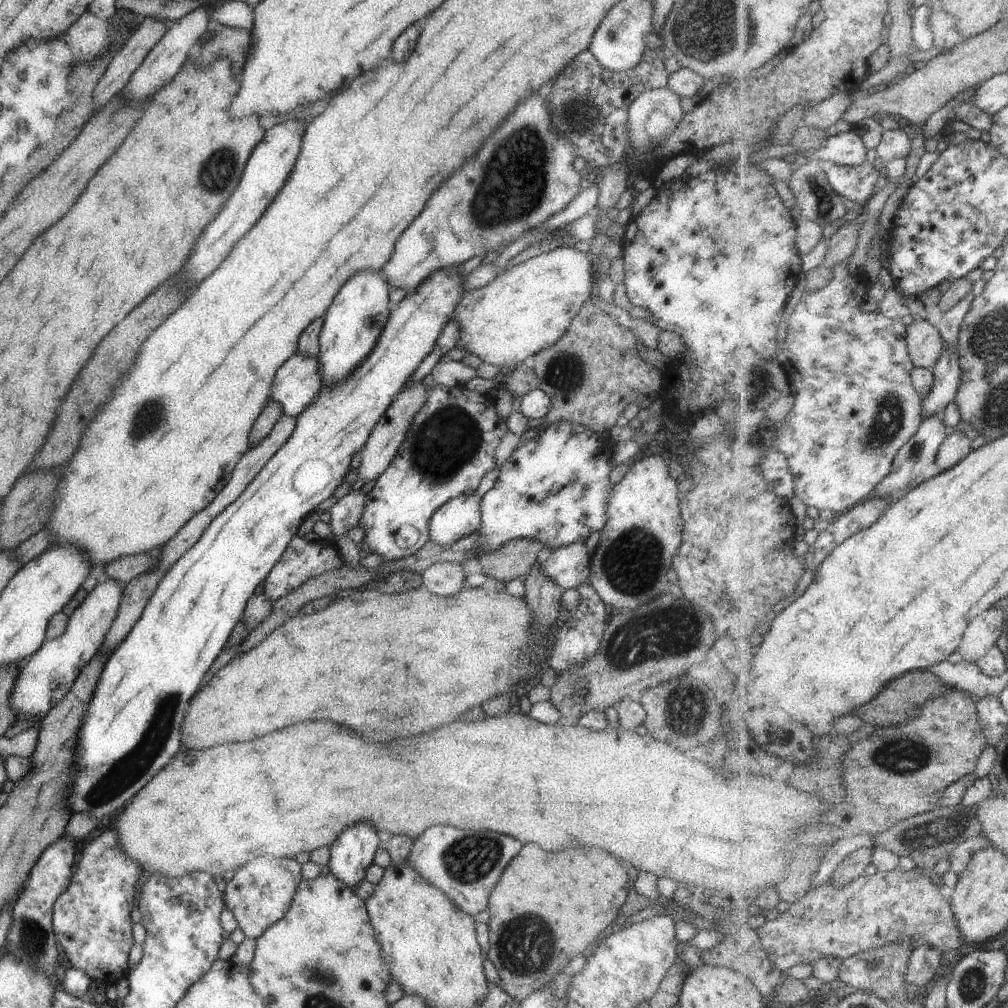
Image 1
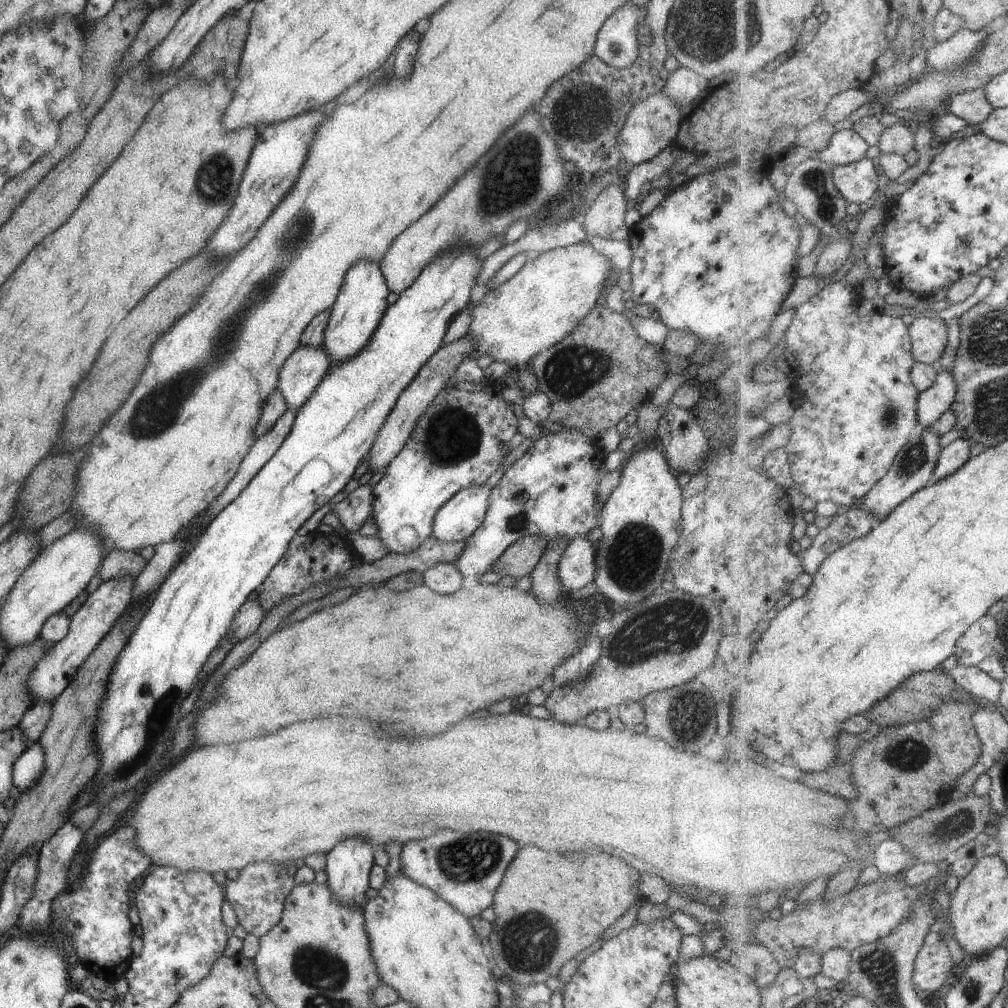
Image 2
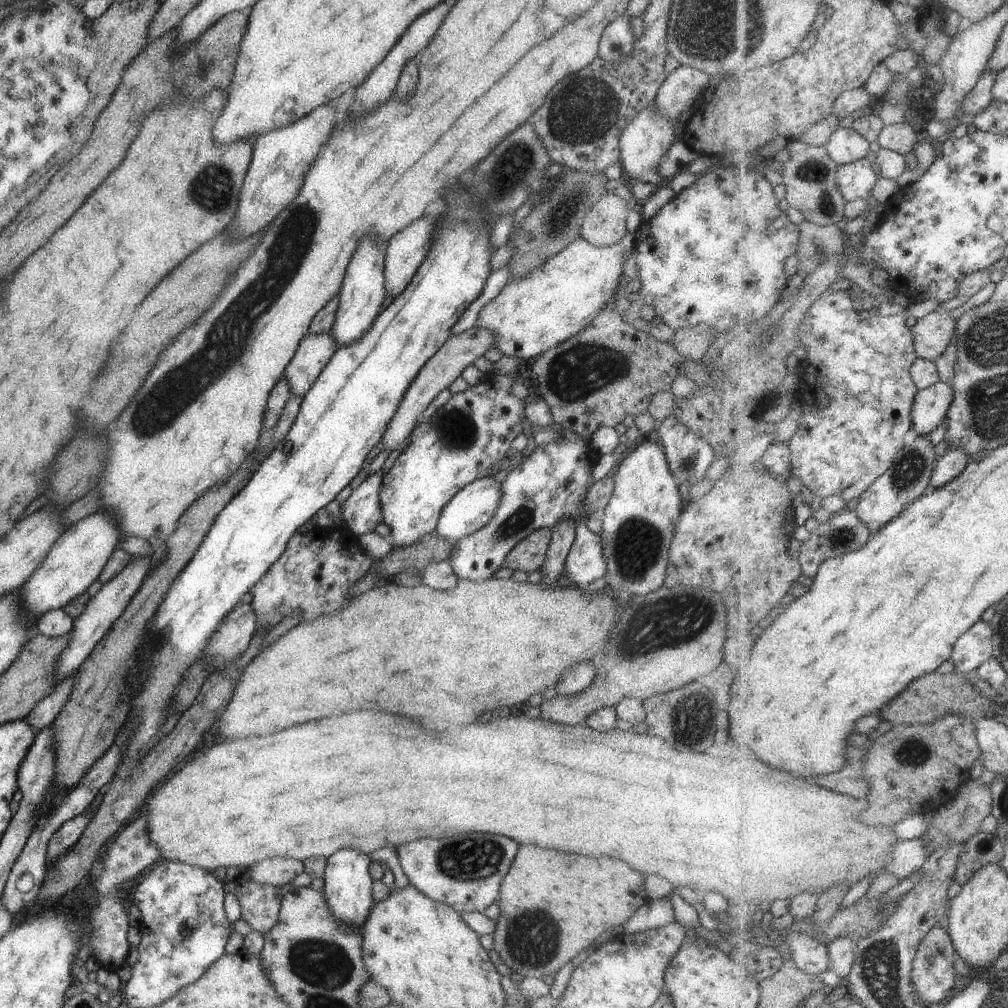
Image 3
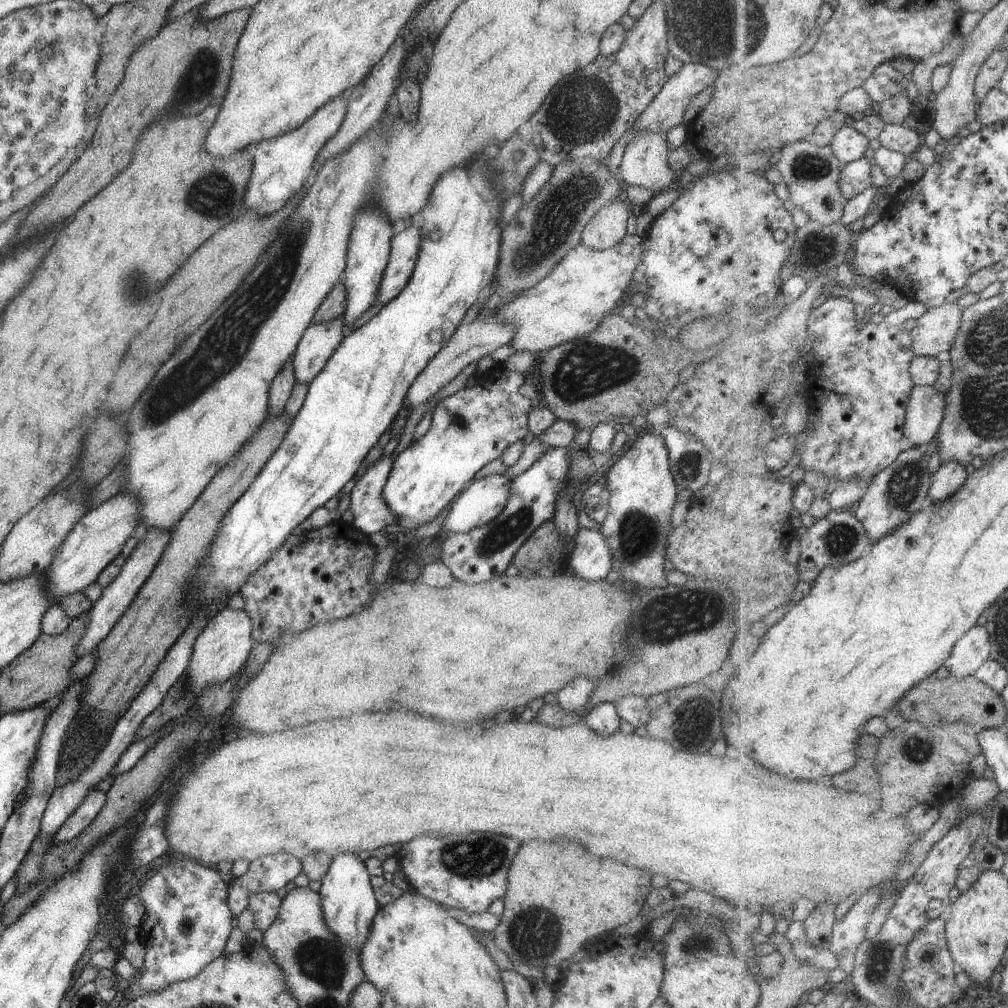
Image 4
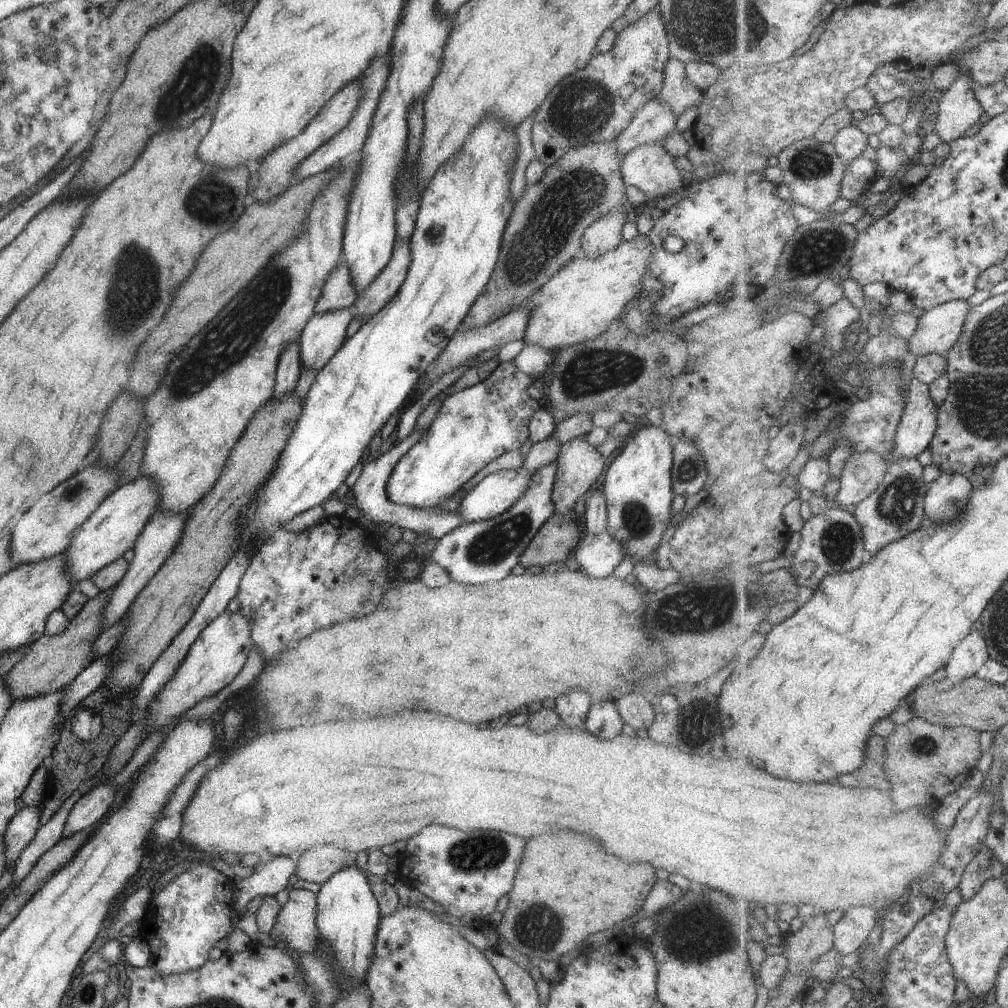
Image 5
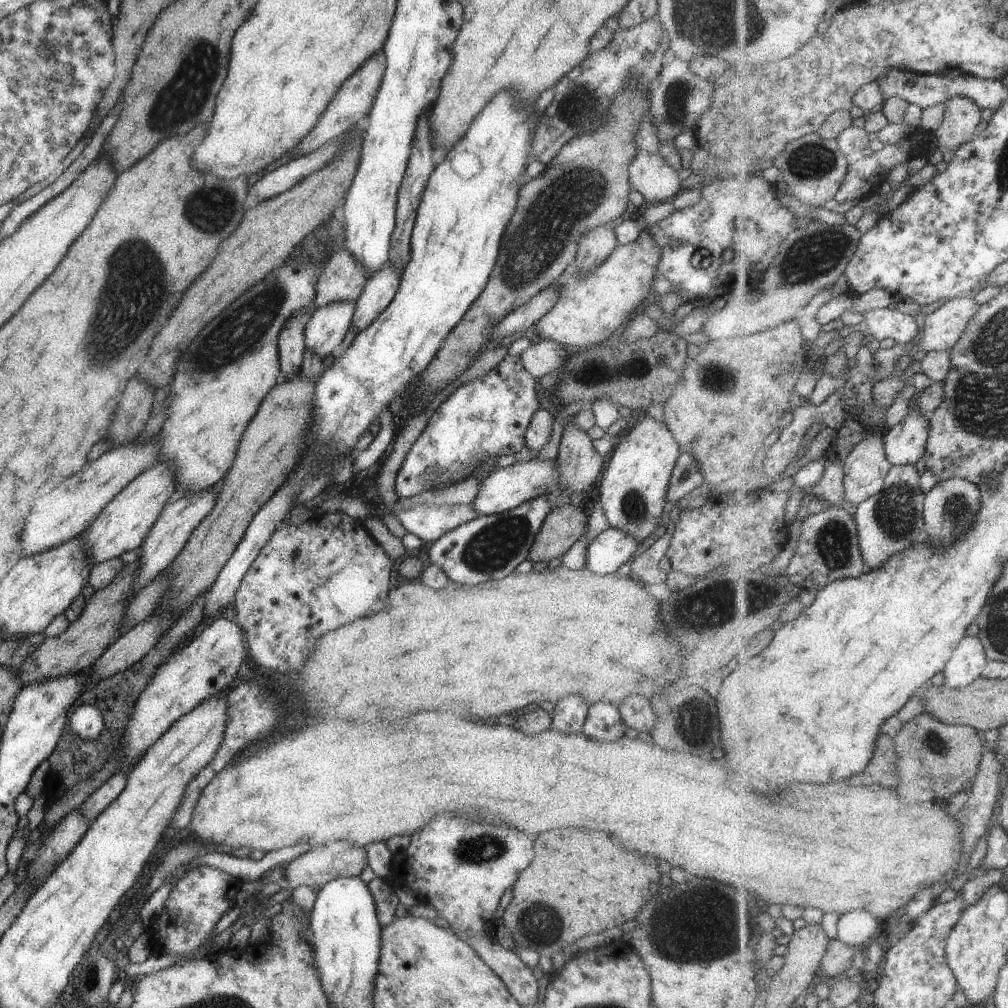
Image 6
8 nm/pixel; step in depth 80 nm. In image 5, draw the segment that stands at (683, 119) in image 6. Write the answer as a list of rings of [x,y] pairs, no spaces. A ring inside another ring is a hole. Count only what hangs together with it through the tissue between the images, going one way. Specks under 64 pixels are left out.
[[[669,58],[665,61],[663,80],[660,91],[655,98],[665,108],[668,108],[676,117],[686,108],[697,105],[704,96],[697,85],[688,81],[681,61]]]

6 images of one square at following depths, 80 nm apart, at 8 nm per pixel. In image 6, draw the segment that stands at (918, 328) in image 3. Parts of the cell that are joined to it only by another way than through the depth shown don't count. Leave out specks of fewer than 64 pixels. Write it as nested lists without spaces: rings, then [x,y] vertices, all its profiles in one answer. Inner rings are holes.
[[[967,297],[945,301],[937,310],[925,317],[923,329],[918,333],[919,338],[913,344],[907,344],[909,350],[916,345],[916,350],[924,350],[927,353],[933,351],[950,352],[959,343],[967,327],[970,326],[971,319],[979,314],[982,307],[973,298]]]

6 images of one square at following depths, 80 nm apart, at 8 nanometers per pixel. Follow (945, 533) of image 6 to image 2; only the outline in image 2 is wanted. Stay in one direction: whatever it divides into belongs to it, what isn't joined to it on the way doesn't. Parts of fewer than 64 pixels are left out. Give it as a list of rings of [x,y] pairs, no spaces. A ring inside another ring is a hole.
[[[958,438],[951,444],[942,449],[938,460],[938,466],[935,467],[934,476],[930,480],[931,484],[946,479],[956,472],[960,471],[971,459],[971,442],[967,439]]]

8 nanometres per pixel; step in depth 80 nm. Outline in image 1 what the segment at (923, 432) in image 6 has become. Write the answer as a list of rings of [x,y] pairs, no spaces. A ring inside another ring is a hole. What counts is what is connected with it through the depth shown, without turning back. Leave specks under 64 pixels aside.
[[[956,348],[944,351],[933,368],[934,385],[926,397],[922,397],[923,416],[941,416],[943,410],[954,403],[961,381],[962,368]]]

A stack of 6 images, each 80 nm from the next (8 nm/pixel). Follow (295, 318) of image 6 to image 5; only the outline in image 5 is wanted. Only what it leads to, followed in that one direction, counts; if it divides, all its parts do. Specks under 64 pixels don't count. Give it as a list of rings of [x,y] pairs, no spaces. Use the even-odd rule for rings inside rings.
[[[297,338],[297,341],[286,344],[279,353],[271,399],[278,399],[294,390],[301,369],[299,351]]]

